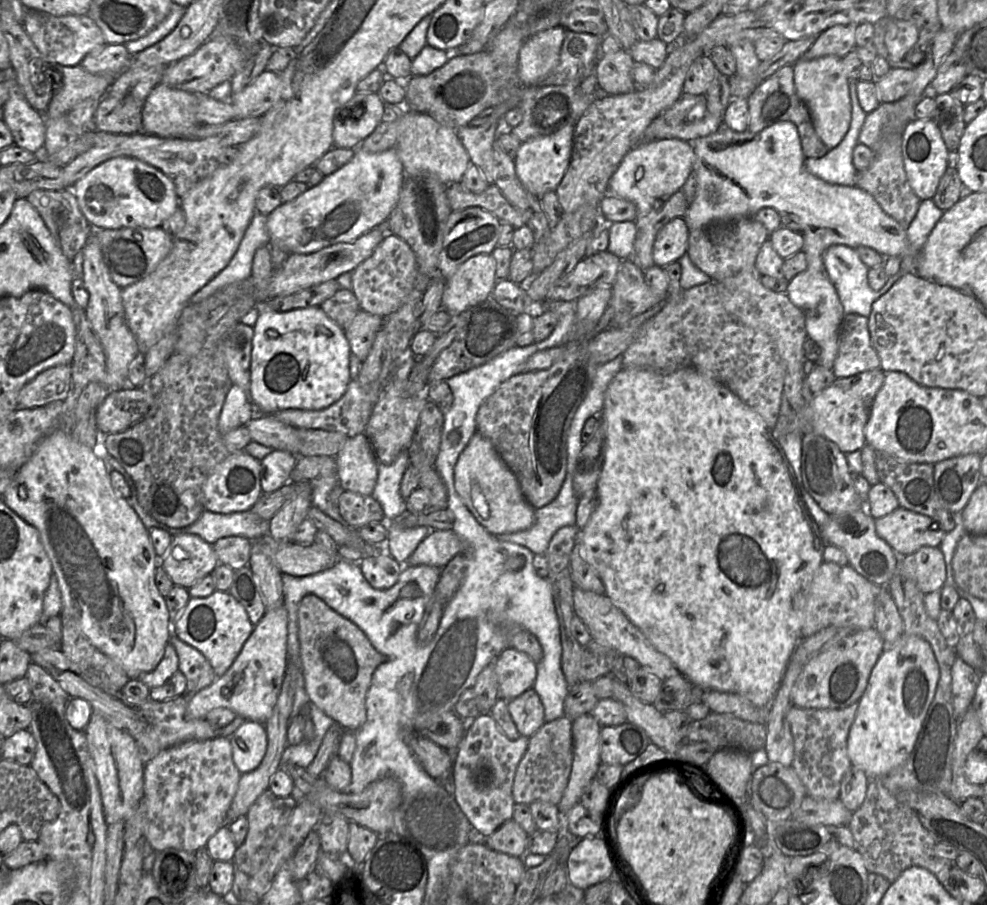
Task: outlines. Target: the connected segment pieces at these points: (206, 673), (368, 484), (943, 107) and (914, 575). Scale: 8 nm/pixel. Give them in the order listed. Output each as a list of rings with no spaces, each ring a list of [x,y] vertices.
[[[172,635],[169,642],[178,657],[178,670],[186,678],[186,696],[208,687],[217,677],[205,656],[194,647]]]
[[[365,433],[348,437],[336,455],[336,464],[344,491],[373,494],[378,478],[378,461]]]
[[[950,93],[935,96],[935,110],[932,119],[938,125],[942,138],[949,151],[958,151],[966,123],[964,122],[965,105]]]
[[[924,546],[910,555],[899,557],[898,572],[904,578],[913,580],[922,593],[939,591],[946,584],[944,555],[939,547]]]

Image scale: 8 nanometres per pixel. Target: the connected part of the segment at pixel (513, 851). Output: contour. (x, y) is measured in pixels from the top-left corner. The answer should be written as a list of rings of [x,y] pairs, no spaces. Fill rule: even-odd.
[[[513,819],[485,838],[485,844],[497,851],[524,858],[527,853],[529,834]]]

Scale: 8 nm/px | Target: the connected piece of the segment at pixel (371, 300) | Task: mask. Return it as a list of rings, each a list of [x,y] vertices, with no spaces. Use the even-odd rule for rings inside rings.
[[[386,233],[373,253],[351,271],[352,290],[360,310],[381,317],[397,311],[414,288],[418,274],[416,256],[411,247],[397,235]]]

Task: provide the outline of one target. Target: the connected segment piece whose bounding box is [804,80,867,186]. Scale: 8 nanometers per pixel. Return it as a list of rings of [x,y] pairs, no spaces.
[[[857,80],[849,82],[852,105],[850,127],[842,141],[821,158],[806,158],[807,171],[817,178],[835,185],[855,186],[856,169],[853,165],[853,151],[859,143],[859,135],[867,113],[859,104],[856,92]]]

